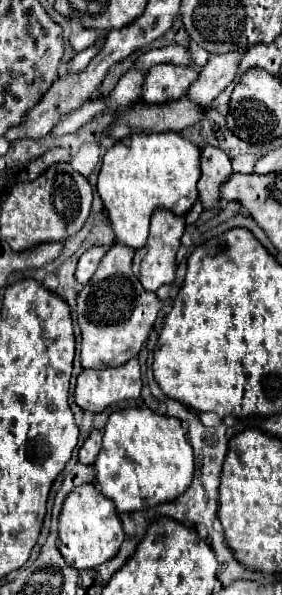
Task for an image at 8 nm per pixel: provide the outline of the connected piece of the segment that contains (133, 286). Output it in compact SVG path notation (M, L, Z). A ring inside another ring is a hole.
M114 244L102 258L96 274L78 294L76 320L82 330L82 366L108 368L120 366L136 356L154 326L162 302L154 292L146 292L132 274L134 250L124 244Z

